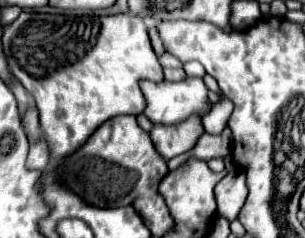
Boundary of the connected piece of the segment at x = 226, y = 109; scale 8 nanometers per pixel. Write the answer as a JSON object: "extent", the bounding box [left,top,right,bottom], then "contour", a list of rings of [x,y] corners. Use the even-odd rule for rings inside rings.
{"extent":[202,92,234,135],"contour":[[[220,92],[220,101],[203,117],[202,125],[208,134],[218,135],[227,127],[227,123],[234,109],[233,103]]]}

